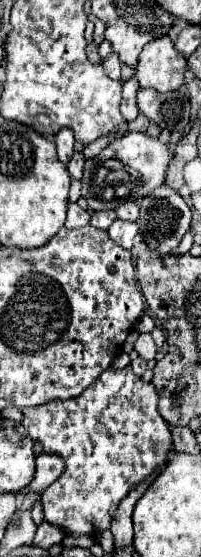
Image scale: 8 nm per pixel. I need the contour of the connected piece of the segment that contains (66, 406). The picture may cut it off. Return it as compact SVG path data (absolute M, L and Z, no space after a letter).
M127 366L123 370L107 368L95 384L91 384L81 396L73 400L51 400L37 408L25 408L21 424L27 428L29 436L37 440L45 452L55 452L65 460L63 476L53 482L43 494L45 522L57 524L67 534L97 534L109 528L113 512L119 502L143 480L147 480L155 468L165 464L171 450L169 426L157 412L157 392L153 384L143 382Z

